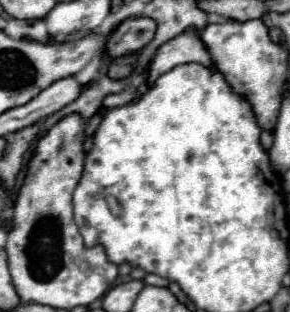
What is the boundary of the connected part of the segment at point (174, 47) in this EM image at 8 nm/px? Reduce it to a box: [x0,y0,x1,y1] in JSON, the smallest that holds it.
[148,28,216,86]

